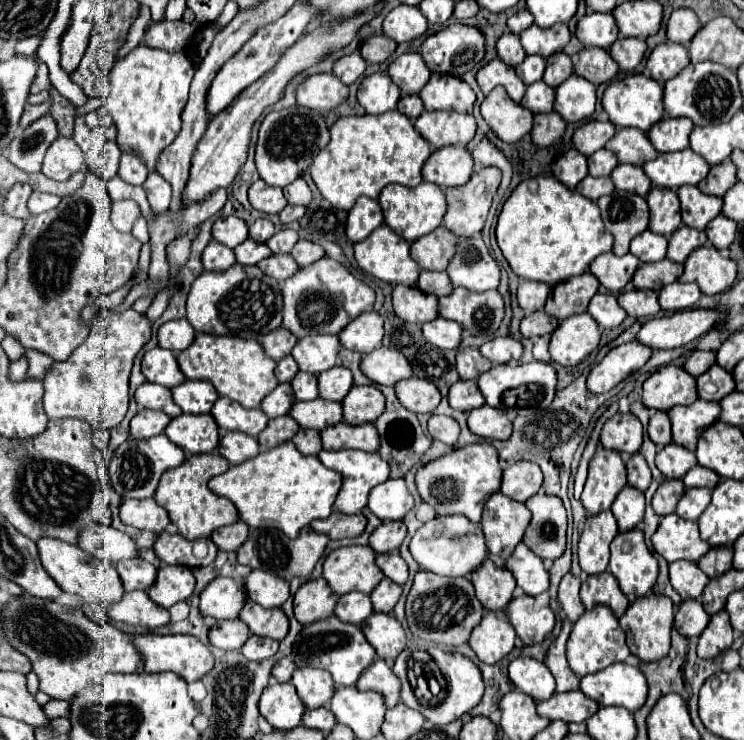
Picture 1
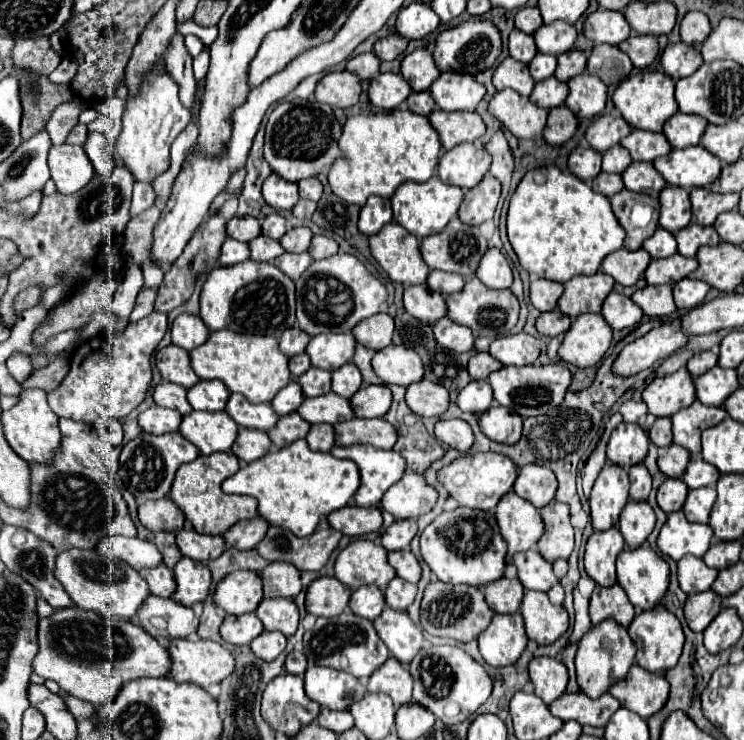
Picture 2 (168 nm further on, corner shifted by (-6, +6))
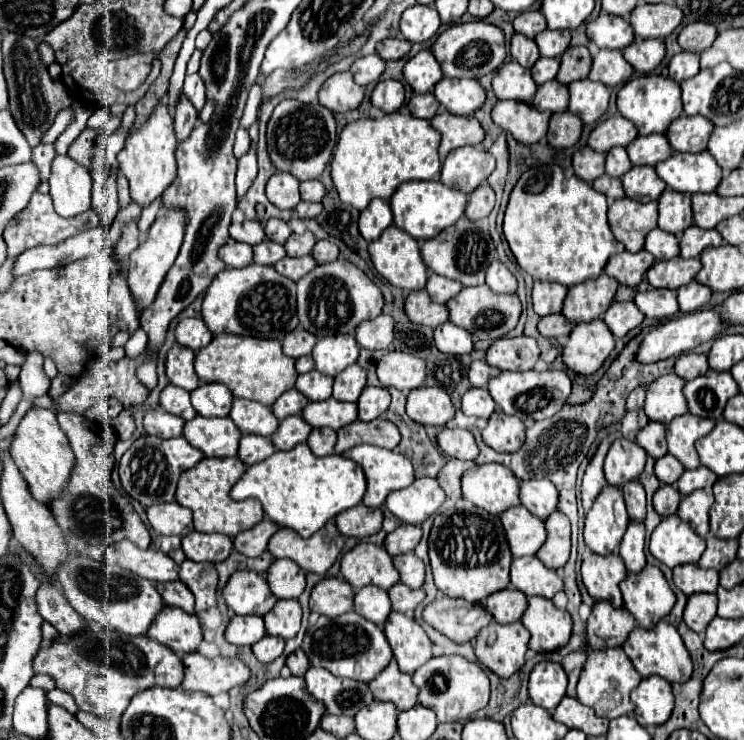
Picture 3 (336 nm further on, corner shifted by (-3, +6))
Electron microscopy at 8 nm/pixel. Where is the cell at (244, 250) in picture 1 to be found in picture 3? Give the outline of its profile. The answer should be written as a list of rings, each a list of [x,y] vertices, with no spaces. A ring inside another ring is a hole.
[[[263,240],[263,242],[253,246],[253,262],[255,264],[269,264],[269,266],[273,266],[281,258],[285,258],[285,248],[281,244],[275,244],[271,240]]]

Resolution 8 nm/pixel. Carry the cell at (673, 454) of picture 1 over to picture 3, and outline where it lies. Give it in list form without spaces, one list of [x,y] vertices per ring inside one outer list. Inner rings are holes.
[[[665,454],[655,462],[655,476],[659,478],[661,484],[675,484],[683,470],[685,470],[683,464],[673,454]]]

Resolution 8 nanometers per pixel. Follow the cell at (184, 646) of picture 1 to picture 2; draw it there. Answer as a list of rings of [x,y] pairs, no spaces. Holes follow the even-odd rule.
[[[178,640],[170,642],[168,652],[172,656],[170,676],[176,682],[192,682],[196,686],[208,688],[220,684],[234,672],[234,656],[212,640]]]

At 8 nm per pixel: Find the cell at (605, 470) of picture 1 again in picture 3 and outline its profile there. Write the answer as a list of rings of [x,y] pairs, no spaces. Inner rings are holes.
[[[605,486],[585,516],[587,548],[597,554],[615,552],[619,548],[627,524],[629,514],[625,510],[623,490],[615,490],[615,486]]]

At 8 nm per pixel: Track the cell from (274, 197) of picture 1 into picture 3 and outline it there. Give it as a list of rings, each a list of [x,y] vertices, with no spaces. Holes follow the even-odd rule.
[[[287,172],[273,174],[267,182],[267,198],[279,208],[279,210],[293,210],[301,198],[299,198],[299,180]]]

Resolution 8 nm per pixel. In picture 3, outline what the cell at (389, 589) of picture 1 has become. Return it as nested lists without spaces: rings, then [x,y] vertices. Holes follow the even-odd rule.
[[[397,582],[387,592],[389,592],[389,598],[391,598],[393,610],[403,612],[403,614],[411,614],[417,608],[417,604],[425,598],[425,592],[421,588],[413,590],[413,588],[405,586],[403,582]]]

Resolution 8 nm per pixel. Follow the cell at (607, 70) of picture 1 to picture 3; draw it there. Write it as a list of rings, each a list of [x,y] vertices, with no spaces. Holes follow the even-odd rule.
[[[599,50],[593,56],[589,80],[603,82],[607,86],[617,86],[617,84],[627,82],[631,74],[633,74],[633,68],[623,58],[621,50]]]

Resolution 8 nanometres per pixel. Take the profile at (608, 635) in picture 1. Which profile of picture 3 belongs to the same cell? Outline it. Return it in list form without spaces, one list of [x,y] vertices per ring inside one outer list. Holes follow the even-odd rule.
[[[619,646],[607,648],[607,650],[589,650],[583,670],[581,670],[581,676],[579,676],[577,698],[581,704],[591,706],[599,716],[605,716],[611,720],[611,718],[633,712],[633,704],[629,702],[629,692],[639,682],[641,682],[641,678],[635,672],[635,666],[631,666],[631,660]]]

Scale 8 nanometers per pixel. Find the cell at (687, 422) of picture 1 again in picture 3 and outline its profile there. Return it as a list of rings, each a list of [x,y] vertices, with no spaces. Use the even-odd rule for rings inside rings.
[[[689,412],[679,418],[673,418],[673,422],[667,424],[669,452],[677,456],[685,468],[697,468],[699,458],[695,450],[695,440],[709,434],[713,426],[715,426],[715,420],[695,418],[695,414],[689,414]]]

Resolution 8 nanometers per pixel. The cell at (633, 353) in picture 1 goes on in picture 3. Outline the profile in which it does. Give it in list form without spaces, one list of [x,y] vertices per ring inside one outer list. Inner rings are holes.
[[[697,310],[697,312],[691,312],[691,314],[683,314],[683,316],[677,316],[673,320],[667,320],[663,324],[659,324],[657,328],[653,328],[643,338],[637,358],[643,364],[653,364],[653,362],[659,362],[659,360],[665,360],[665,358],[671,358],[671,356],[679,356],[679,354],[689,352],[689,350],[697,348],[699,344],[711,340],[721,330],[725,330],[725,326],[723,326],[719,314],[713,312],[713,310]]]

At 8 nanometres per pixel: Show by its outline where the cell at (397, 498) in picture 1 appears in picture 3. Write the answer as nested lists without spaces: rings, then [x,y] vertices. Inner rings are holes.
[[[417,478],[411,486],[391,492],[385,506],[401,522],[421,524],[443,504],[443,500],[445,492],[435,478]]]

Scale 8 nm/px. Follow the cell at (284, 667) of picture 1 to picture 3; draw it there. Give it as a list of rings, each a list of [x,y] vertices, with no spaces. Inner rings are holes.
[[[299,648],[299,650],[295,650],[293,654],[287,656],[287,666],[289,666],[293,676],[303,676],[305,670],[309,668],[309,660],[307,660],[305,652]]]

